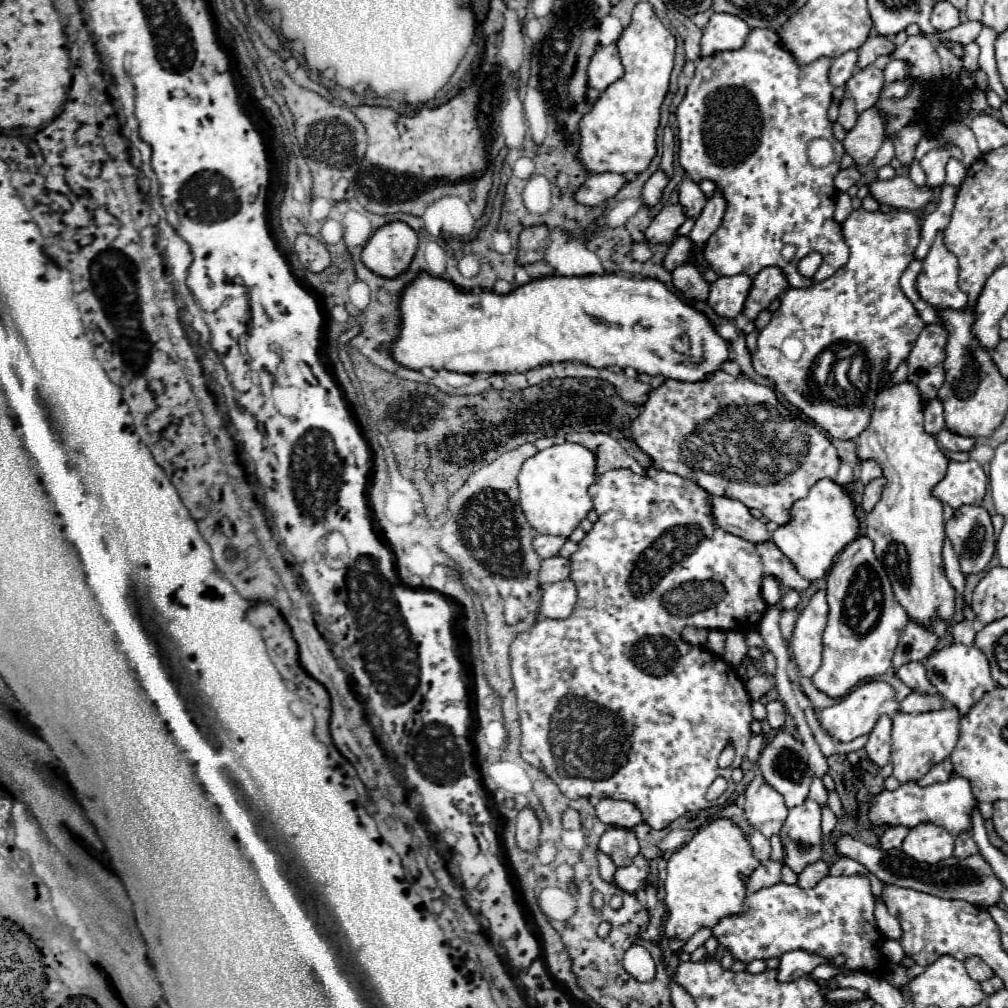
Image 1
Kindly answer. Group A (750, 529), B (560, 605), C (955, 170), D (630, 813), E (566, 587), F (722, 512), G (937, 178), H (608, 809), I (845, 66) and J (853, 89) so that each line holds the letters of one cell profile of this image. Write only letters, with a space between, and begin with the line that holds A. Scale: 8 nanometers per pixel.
A F
B E
C
D H
G
I
J

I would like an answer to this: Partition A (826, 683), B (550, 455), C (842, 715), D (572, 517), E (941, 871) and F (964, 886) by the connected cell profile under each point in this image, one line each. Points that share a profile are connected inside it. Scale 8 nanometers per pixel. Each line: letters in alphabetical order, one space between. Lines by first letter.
A
B D
C
E F

